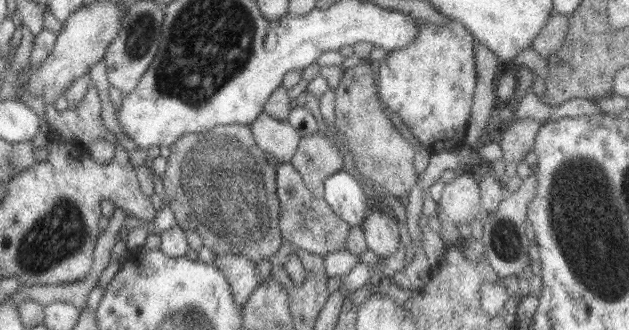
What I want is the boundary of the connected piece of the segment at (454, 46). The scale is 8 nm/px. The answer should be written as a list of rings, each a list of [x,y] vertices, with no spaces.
[[[444,17],[444,25],[432,25],[418,21],[418,35],[410,45],[391,51],[378,66],[377,95],[390,112],[393,112],[408,128],[411,136],[433,153],[457,150],[463,143],[476,82],[472,34],[457,21]]]

